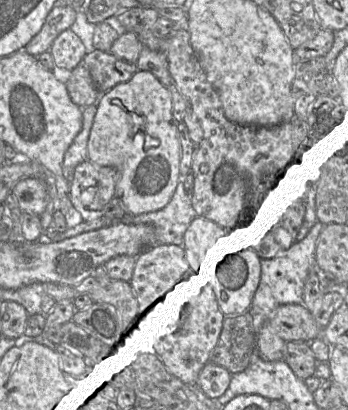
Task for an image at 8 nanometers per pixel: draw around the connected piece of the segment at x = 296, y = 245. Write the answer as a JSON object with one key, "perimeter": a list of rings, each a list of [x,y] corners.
{"perimeter":[[[316,221],[307,235],[302,240],[295,241],[288,249],[279,250],[275,253],[259,254],[261,256],[260,281],[249,309],[254,318],[256,338],[268,316],[277,307],[286,304],[303,304],[304,284],[311,270],[316,270],[316,245],[324,226],[321,222]]]}

